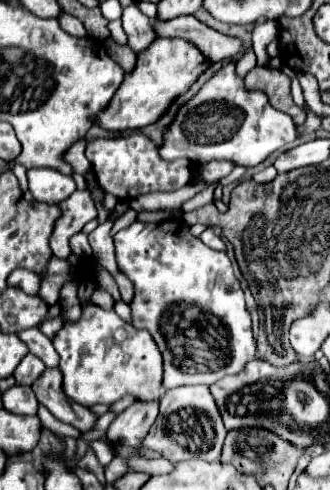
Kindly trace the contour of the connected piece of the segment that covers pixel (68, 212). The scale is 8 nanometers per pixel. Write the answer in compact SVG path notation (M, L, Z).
M87 190L73 192L67 200L63 200L59 204L59 210L61 210L61 216L53 226L53 234L51 234L49 242L61 244L61 246L51 246L51 250L53 250L53 254L67 258L71 254L69 238L73 234L81 232L81 228L97 216L97 210L95 210L95 204Z

